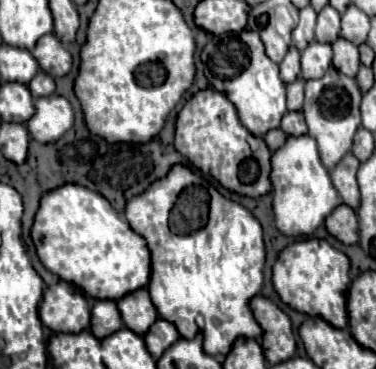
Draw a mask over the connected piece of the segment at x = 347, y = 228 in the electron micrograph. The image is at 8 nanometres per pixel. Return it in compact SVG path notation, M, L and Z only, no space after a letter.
M345 204L335 208L335 212L331 212L331 216L327 216L325 226L327 226L329 234L333 234L343 244L359 242L359 218L357 218L355 210L351 210Z

